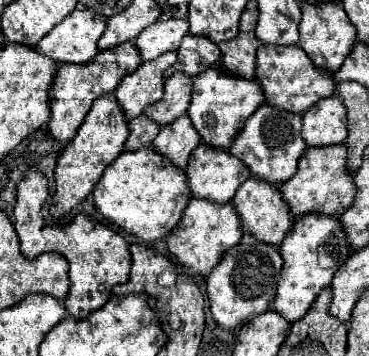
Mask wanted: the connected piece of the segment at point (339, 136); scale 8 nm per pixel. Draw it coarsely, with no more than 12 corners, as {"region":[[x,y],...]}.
{"region":[[337,95],[303,113],[309,147],[343,143],[345,105]]}

